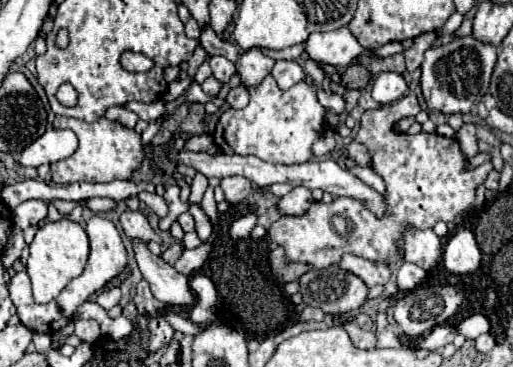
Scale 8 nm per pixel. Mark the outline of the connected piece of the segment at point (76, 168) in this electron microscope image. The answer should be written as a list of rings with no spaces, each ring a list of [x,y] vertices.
[[[55,116],[55,128],[69,128],[79,138],[79,148],[65,160],[51,164],[51,178],[55,184],[71,184],[71,182],[113,182],[113,180],[129,180],[143,164],[143,140],[141,134],[133,128],[127,128],[119,122],[99,118],[91,124],[77,120]]]

